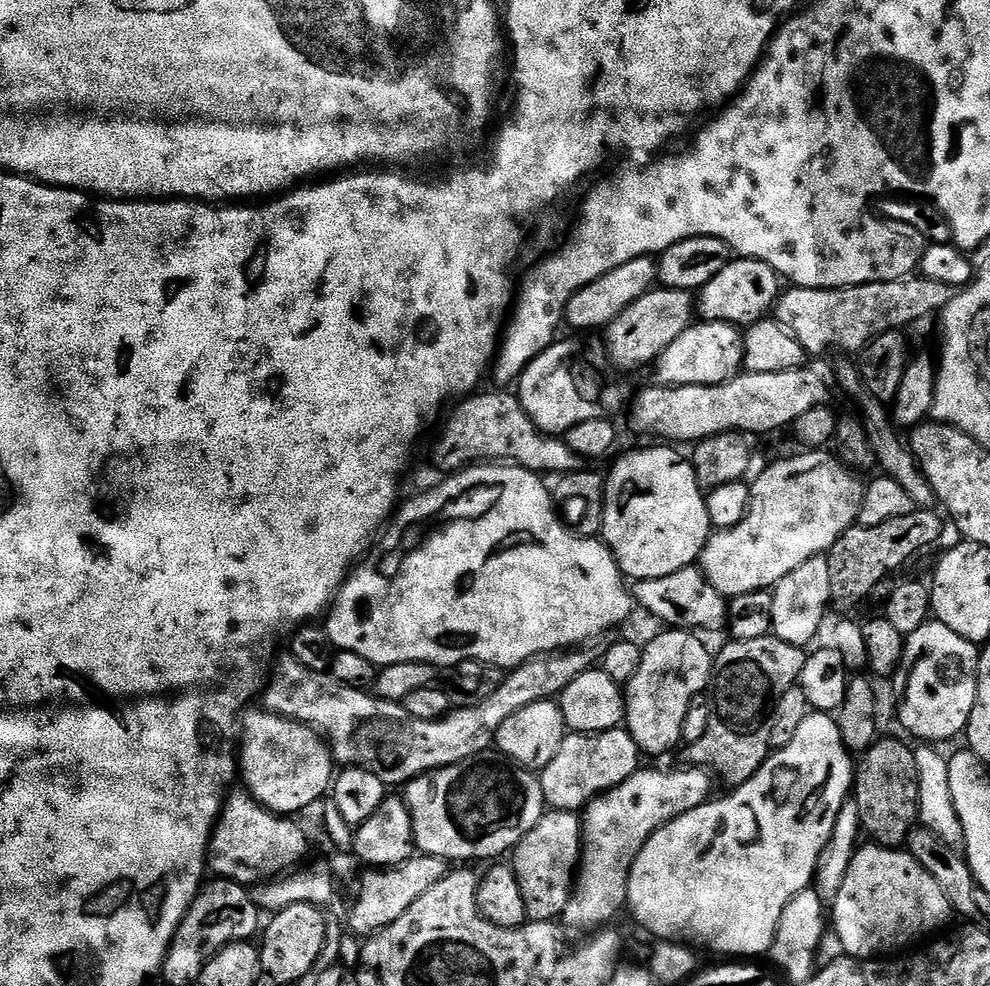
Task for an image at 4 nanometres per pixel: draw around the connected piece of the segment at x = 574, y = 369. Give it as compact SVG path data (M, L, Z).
M563 338L557 339L528 363L518 381L518 395L522 410L526 410L534 426L549 436L560 436L570 430L570 426L590 422L590 418L615 417L615 412L630 400L630 391L622 381L607 380L600 373L598 353L591 352L580 340Z

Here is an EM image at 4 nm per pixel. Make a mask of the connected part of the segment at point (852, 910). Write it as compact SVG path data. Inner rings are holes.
M857 847L844 871L842 888L830 904L830 924L836 927L834 934L842 942L844 955L857 960L899 953L904 950L899 948L930 935L953 915L942 886L907 851L871 847Z

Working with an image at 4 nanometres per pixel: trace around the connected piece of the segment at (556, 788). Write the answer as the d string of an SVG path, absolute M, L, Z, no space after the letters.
M627 727L612 728L608 732L568 734L552 761L539 773L544 802L549 809L576 812L614 786L626 782L642 767L642 753Z

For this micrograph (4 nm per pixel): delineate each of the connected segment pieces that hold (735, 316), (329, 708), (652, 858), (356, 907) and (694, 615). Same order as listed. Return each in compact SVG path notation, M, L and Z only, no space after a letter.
M732 258L710 282L698 289L698 299L694 308L701 321L735 324L743 330L754 322L765 319L773 309L782 291L782 277L774 269L766 266L766 262L754 258Z
M580 646L575 650L561 650L555 654L534 656L525 664L511 669L491 694L483 697L479 702L472 702L480 704L472 704L469 708L458 709L457 707L438 720L414 720L407 714L395 716L392 713L393 701L382 700L375 694L367 696L367 691L338 682L338 678L334 678L331 671L315 672L302 666L298 658L294 658L291 654L284 654L272 664L272 677L269 680L267 677L266 687L262 692L262 700L264 696L262 704L267 711L308 724L315 732L323 734L332 759L337 765L344 768L365 768L367 772L374 773L384 786L388 784L404 786L415 776L422 776L425 772L435 772L438 768L445 768L489 751L496 739L498 726L502 726L502 722L510 718L510 714L539 700L559 697L560 693L566 690L566 686L574 682L574 678L578 678L593 667L590 649L591 647L588 646Z
M809 711L806 718L798 726L792 739L787 744L777 747L769 755L764 764L744 784L735 785L729 796L721 800L709 799L708 803L698 806L681 816L675 816L669 824L663 824L647 842L642 846L638 858L632 861L632 869L628 872L628 903L627 911L632 911L632 916L660 942L675 942L685 946L705 944L712 952L721 952L724 958L760 958L763 954L771 953L772 939L776 933L778 922L782 918L782 910L803 888L813 883L816 875L816 863L826 846L830 842L834 822L838 818L838 810L849 799L854 788L854 756L849 748L844 745L840 737L839 725L829 713Z
M414 854L409 860L393 868L364 870L364 873L360 876L360 881L356 884L356 897L352 900L352 909L348 912L347 931L349 928L352 931L349 933L356 938L367 938L376 935L386 926L393 924L398 918L402 918L402 914L406 914L406 910L410 910L410 906L414 906L414 902L418 902L418 898L422 898L422 894L426 894L426 890L430 890L430 886L434 886L442 877L447 876L449 871L449 861L437 856L423 854Z
M696 566L674 570L674 574L666 574L666 578L635 581L634 600L654 619L661 620L664 623L661 625L671 626L676 630L723 629L728 618L726 597L718 594L714 586L710 586L708 579Z

